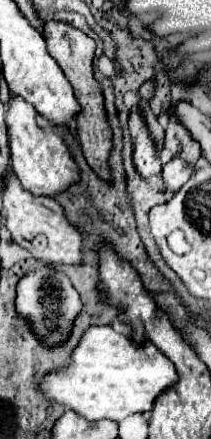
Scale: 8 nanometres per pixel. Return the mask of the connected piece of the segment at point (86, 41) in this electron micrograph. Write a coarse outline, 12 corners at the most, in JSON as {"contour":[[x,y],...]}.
{"contour":[[44,22],[48,52],[72,84],[76,136],[110,178],[112,132],[92,76],[96,44],[66,22]]}

